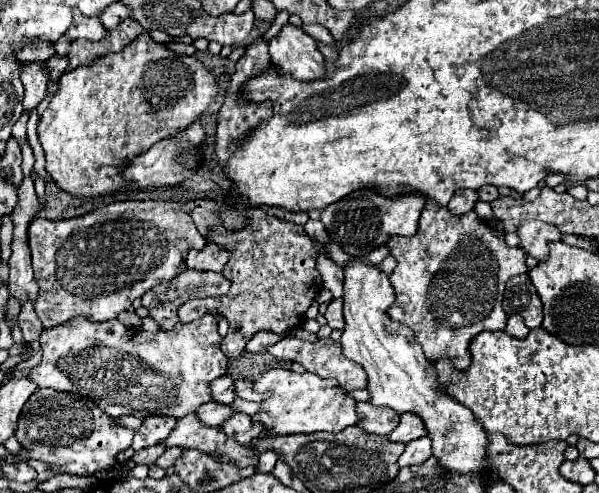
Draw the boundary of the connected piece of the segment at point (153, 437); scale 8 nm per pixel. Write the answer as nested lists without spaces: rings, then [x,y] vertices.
[[[153,415],[153,417],[145,419],[143,425],[141,425],[141,429],[135,433],[133,449],[139,451],[143,447],[151,447],[151,445],[155,445],[159,441],[165,441],[175,425],[177,425],[177,419],[173,419],[173,417]]]

